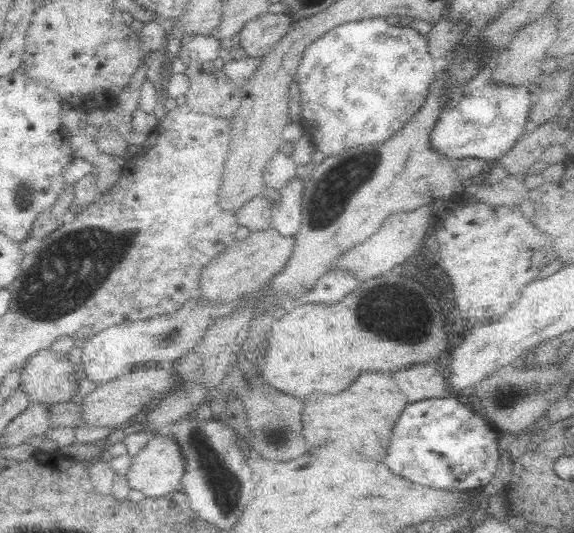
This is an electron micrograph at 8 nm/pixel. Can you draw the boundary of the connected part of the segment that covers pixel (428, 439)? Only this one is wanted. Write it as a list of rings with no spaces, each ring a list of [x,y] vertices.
[[[457,398],[413,402],[395,424],[383,464],[389,466],[393,474],[435,490],[484,487],[497,472],[501,456],[497,445],[501,431],[488,421],[473,412],[470,405],[459,403]]]

